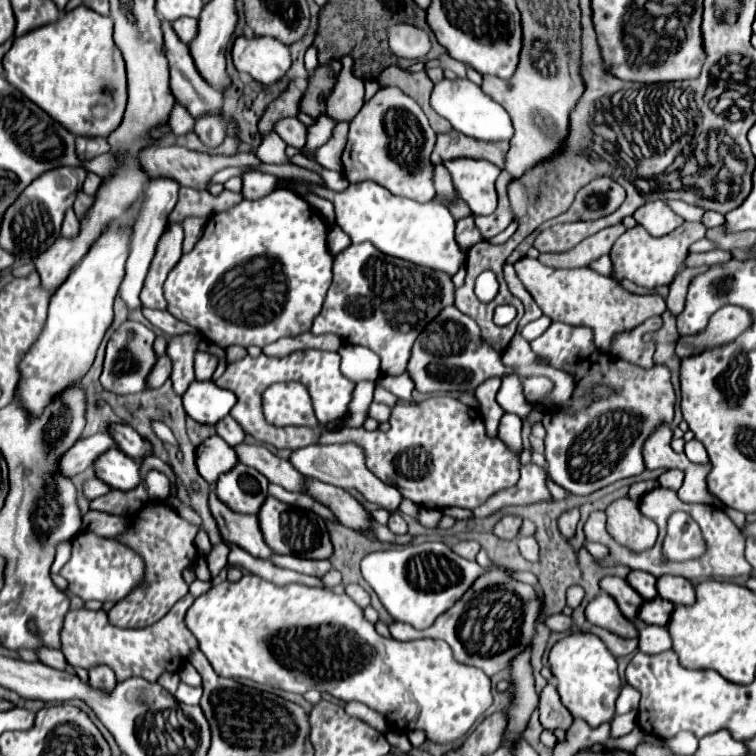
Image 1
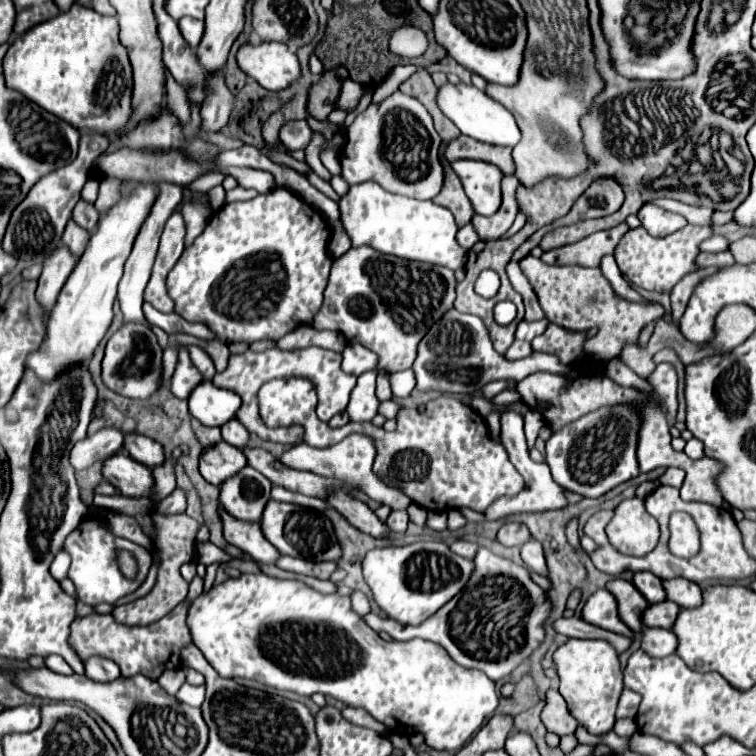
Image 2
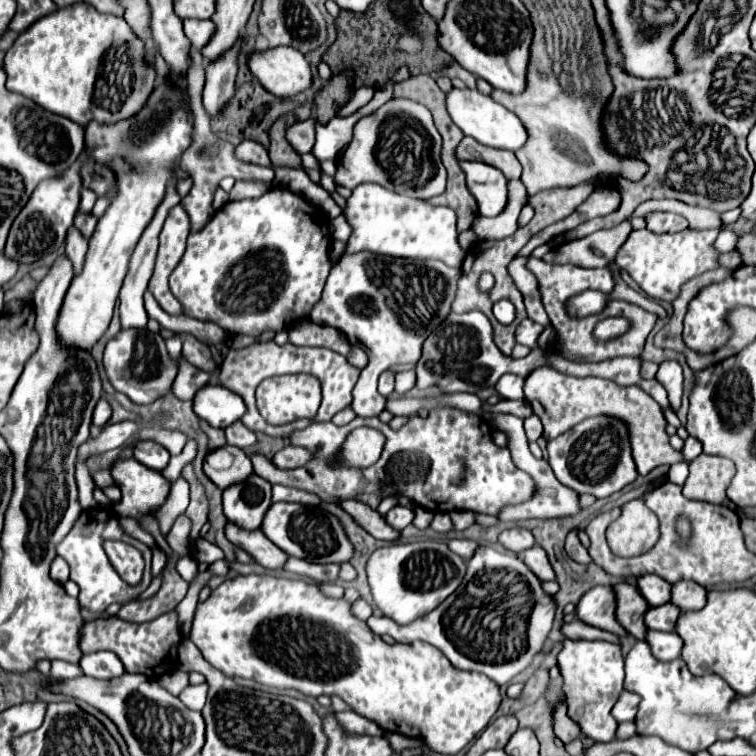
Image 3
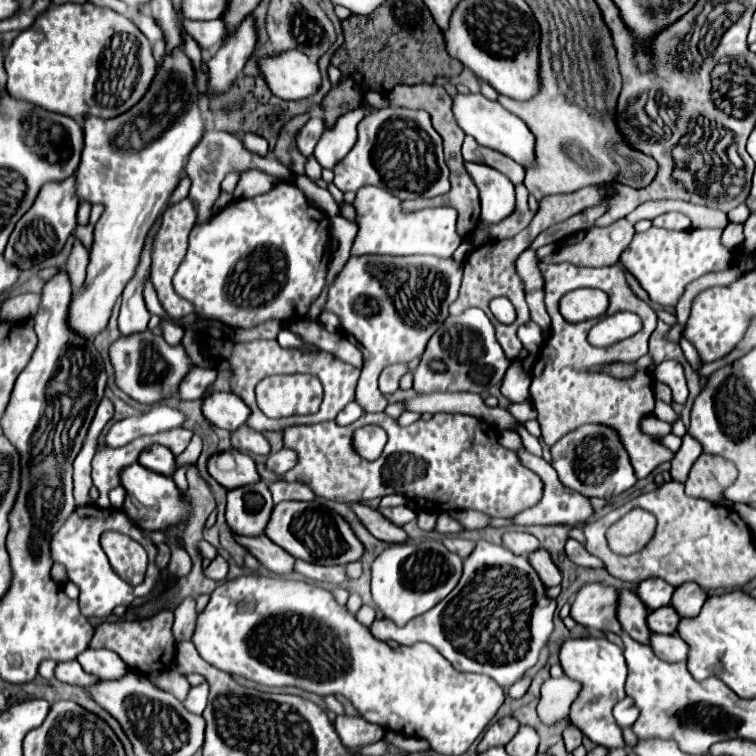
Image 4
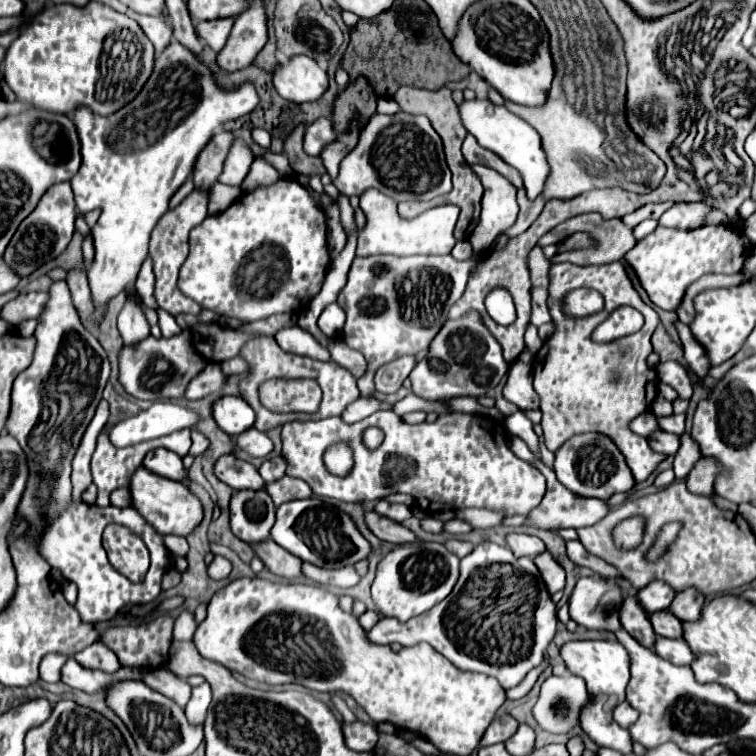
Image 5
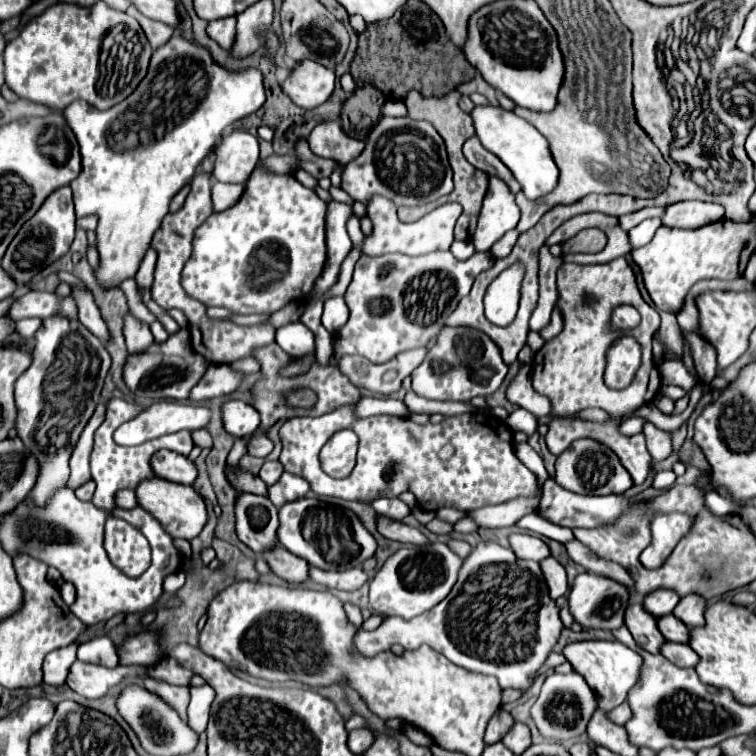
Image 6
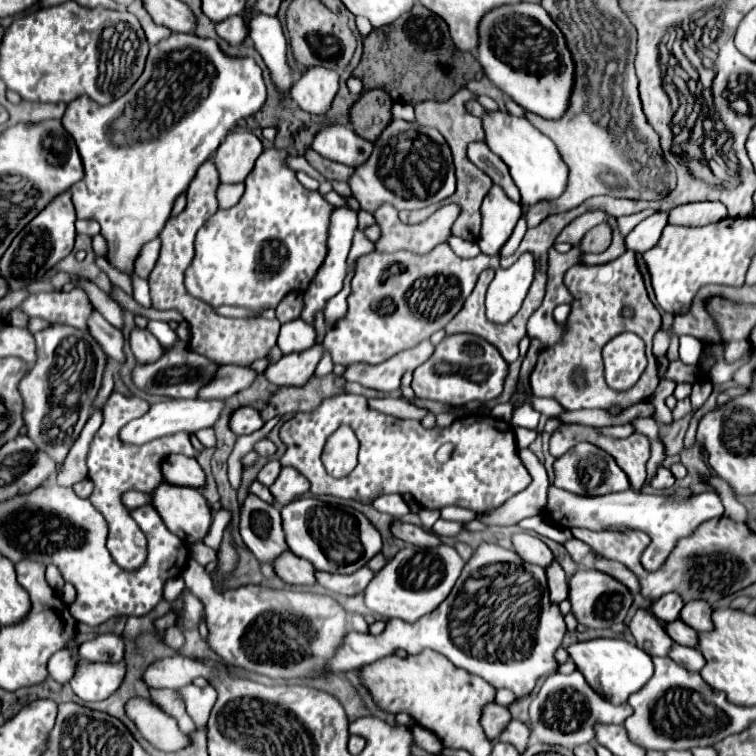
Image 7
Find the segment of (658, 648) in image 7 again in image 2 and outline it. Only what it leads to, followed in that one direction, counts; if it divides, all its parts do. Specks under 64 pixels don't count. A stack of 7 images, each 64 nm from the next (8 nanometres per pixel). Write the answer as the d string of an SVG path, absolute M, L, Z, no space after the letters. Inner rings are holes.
M612 580L606 584L606 588L614 594L616 602L618 602L618 614L622 618L622 622L634 632L640 634L642 632L642 612L648 608L646 598L634 588L634 584L626 582L626 580Z

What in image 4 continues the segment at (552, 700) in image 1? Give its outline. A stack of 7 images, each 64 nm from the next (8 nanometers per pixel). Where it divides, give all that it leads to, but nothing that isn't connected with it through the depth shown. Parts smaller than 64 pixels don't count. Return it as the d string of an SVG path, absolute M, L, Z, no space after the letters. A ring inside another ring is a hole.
M568 726L564 730L564 742L566 742L566 750L568 752L574 752L580 744L582 744L582 732L576 728L576 726Z

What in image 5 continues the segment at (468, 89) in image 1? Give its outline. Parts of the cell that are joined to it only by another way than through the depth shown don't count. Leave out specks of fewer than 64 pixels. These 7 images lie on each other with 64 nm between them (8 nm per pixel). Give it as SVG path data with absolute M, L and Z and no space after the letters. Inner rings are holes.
M480 98L466 100L460 106L460 114L462 114L462 122L464 122L466 130L472 132L472 136L476 136L480 146L492 150L506 164L510 164L512 168L516 168L520 172L528 198L536 200L542 194L542 188L550 176L550 164L546 160L546 154L542 152L542 138L538 136L538 132L528 122L524 122L522 118L518 118L516 114L506 110L504 106L496 106L488 100L480 100Z

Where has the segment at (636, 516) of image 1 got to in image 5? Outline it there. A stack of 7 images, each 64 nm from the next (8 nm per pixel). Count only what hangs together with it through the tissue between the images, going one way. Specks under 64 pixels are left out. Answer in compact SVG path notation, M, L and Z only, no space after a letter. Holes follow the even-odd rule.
M642 518L624 520L614 528L614 540L622 548L638 546L642 542L642 534L644 534L644 520Z

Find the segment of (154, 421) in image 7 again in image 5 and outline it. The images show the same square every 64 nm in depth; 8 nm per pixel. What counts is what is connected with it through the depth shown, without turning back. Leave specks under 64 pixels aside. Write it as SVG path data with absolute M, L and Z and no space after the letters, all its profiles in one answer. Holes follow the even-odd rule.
M160 400L154 402L148 410L120 420L120 424L110 430L110 442L118 448L132 446L144 440L154 440L178 432L182 428L192 428L194 424L198 424L198 420L200 416L188 406Z

